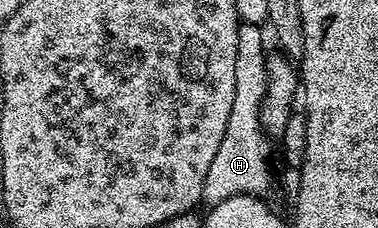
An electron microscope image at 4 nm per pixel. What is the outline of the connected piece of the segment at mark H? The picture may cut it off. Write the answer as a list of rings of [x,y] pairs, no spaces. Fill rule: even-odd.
[[[241,24],[239,27],[239,46],[235,54],[235,102],[231,102],[231,118],[227,118],[227,130],[223,134],[223,142],[219,142],[219,151],[211,161],[207,170],[207,182],[203,182],[202,201],[212,206],[219,202],[227,202],[227,198],[236,196],[264,197],[265,191],[273,184],[273,164],[269,161],[269,155],[274,155],[275,148],[271,145],[271,137],[265,133],[261,124],[261,103],[267,90],[267,70],[265,69],[265,58],[267,47],[265,40],[261,37],[262,29],[256,24]]]

